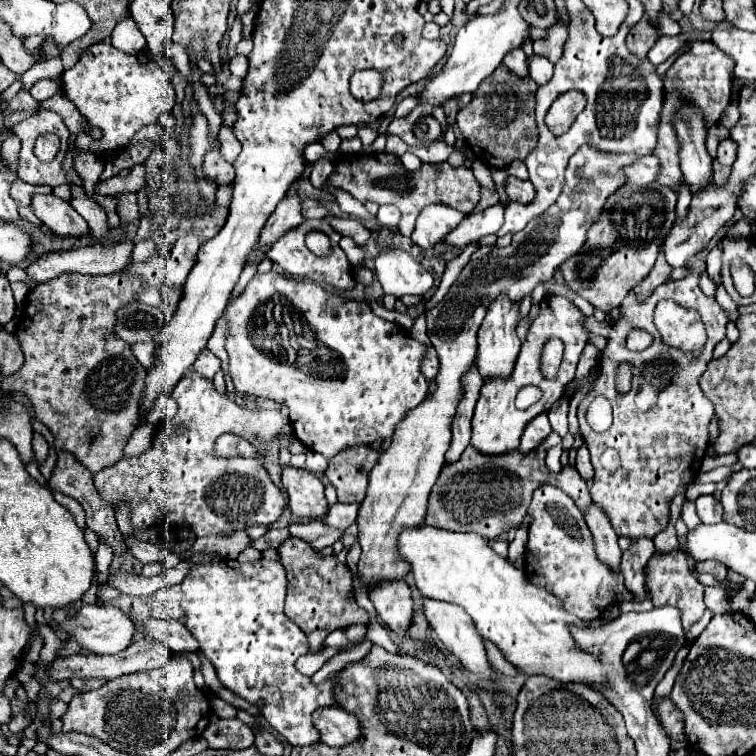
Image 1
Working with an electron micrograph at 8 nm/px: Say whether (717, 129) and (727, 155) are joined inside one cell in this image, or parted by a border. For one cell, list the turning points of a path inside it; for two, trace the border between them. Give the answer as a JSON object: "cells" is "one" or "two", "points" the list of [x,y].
{"cells":"two","points":[[716,158],[719,143],[721,143],[723,139],[731,137]]}

